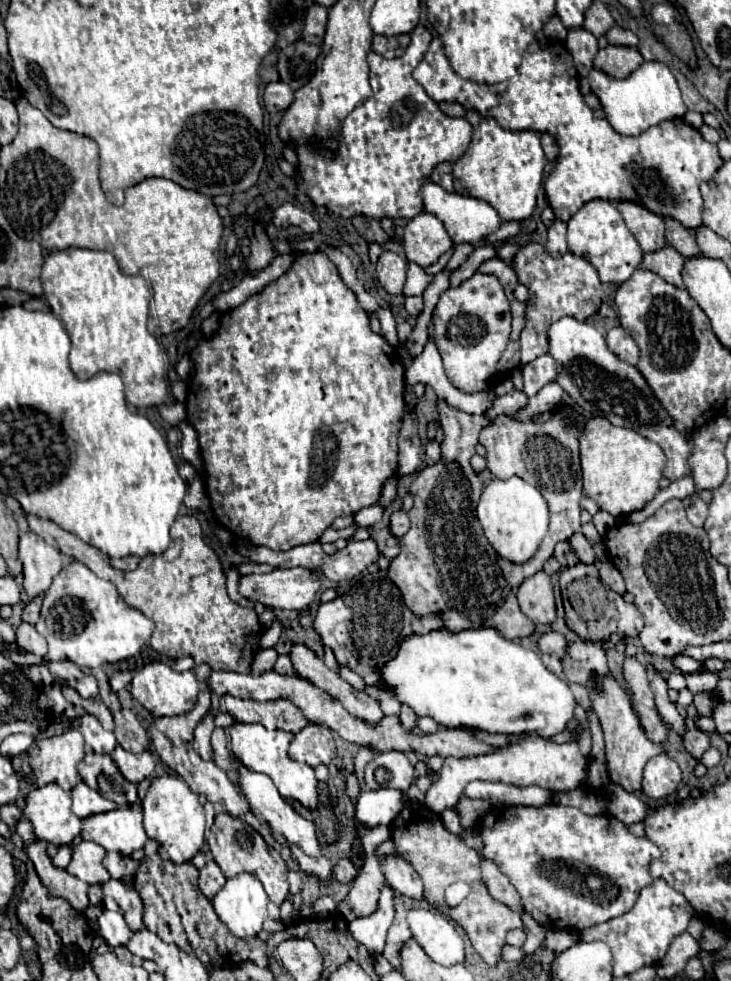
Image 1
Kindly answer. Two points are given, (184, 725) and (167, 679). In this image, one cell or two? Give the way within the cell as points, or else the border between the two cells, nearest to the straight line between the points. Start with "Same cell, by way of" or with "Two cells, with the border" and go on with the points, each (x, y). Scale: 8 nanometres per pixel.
Two cells, with the border (154, 719), (180, 716), (190, 712), (195, 707), (196, 701), (198, 701), (200, 684), (194, 671)

